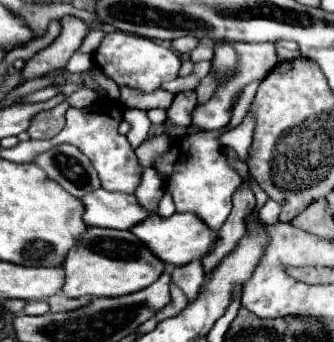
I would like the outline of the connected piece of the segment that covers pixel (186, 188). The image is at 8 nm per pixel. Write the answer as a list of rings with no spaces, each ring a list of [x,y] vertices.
[[[227,128],[179,138],[171,144],[169,152],[165,152],[153,164],[153,168],[157,168],[165,180],[167,190],[173,194],[177,212],[191,212],[199,216],[211,230],[221,228],[221,224],[227,220],[231,212],[231,198],[243,184],[243,178],[227,164],[227,158],[217,140],[217,136],[225,130]]]

